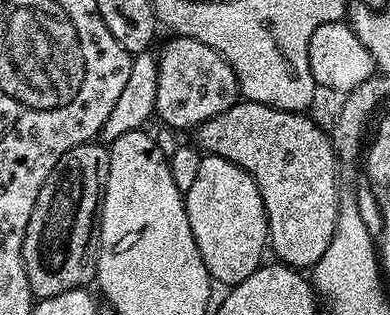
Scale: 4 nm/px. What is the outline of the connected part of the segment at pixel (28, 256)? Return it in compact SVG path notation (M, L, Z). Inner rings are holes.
M91 140L64 152L56 168L52 168L52 172L44 180L40 196L36 196L36 204L32 208L32 216L28 220L28 228L22 241L24 272L28 276L30 291L33 292L35 299L60 296L60 292L86 288L95 281L96 227L100 213L100 195L106 184L109 167L109 149Z

